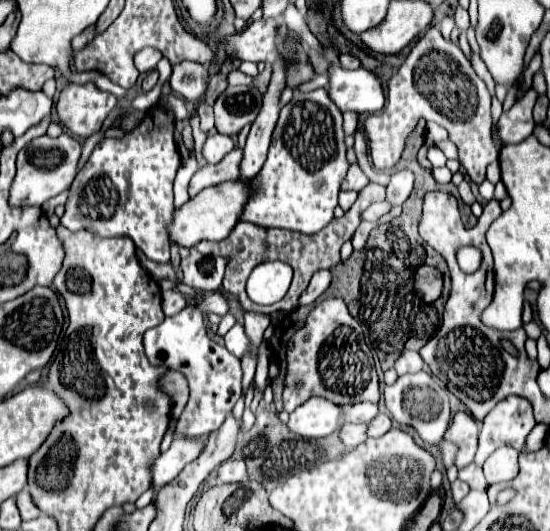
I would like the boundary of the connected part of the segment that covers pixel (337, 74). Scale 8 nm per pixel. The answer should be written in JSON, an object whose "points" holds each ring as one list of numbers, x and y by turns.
{"points":[[339,65,329,69,329,97,341,111,377,113,383,109,385,93,379,75,359,67,347,71]]}

